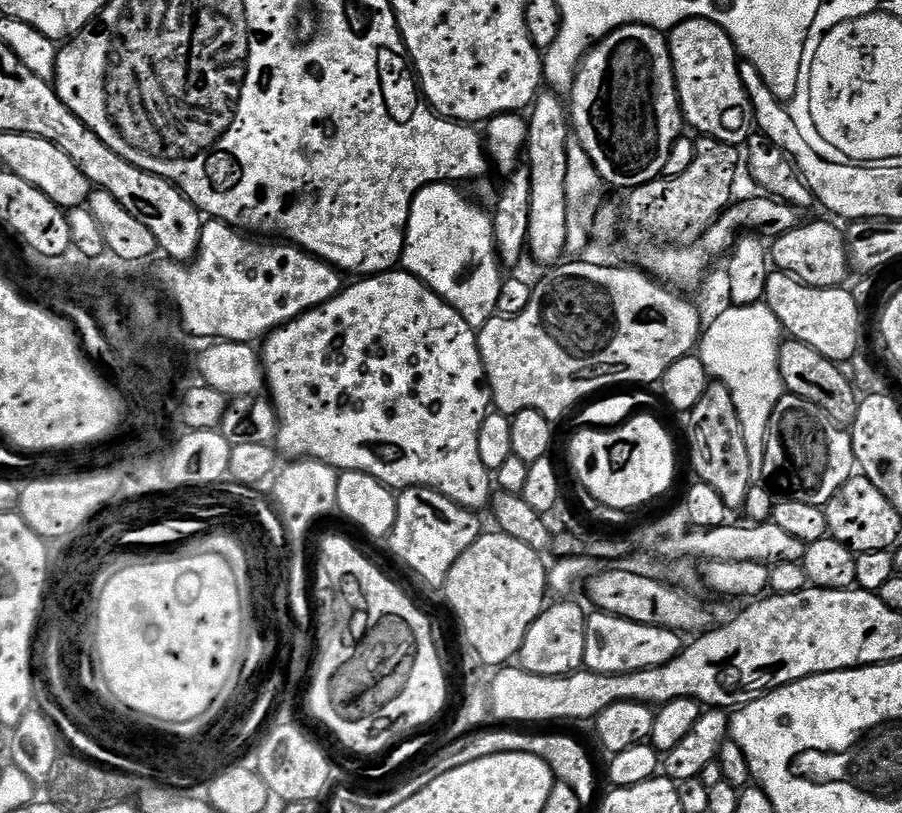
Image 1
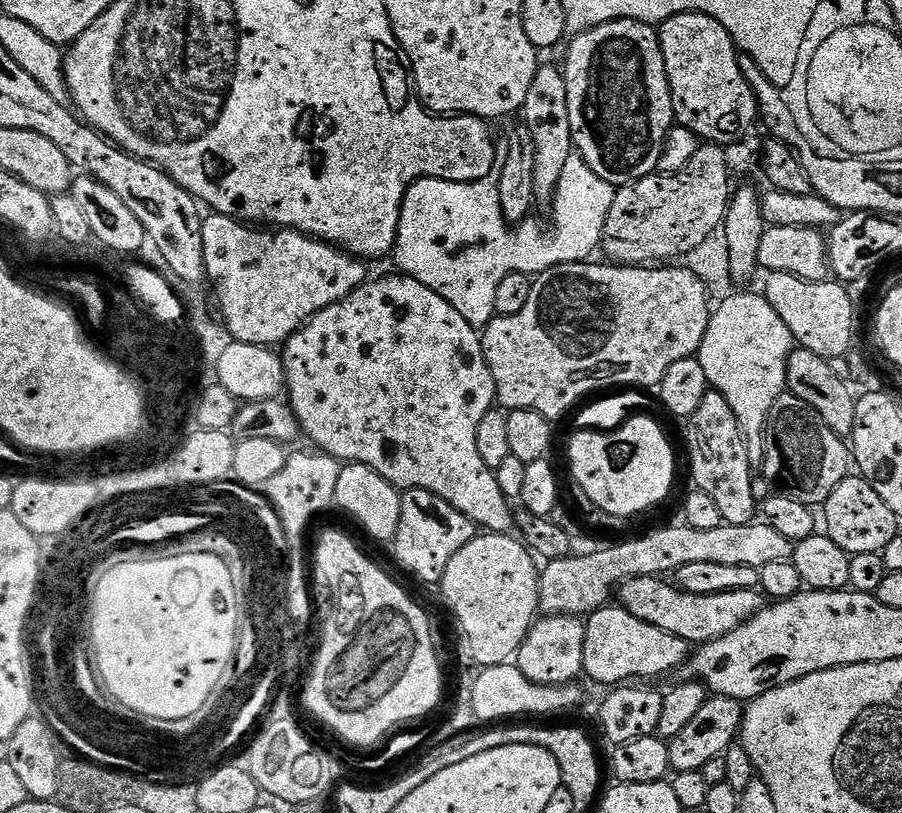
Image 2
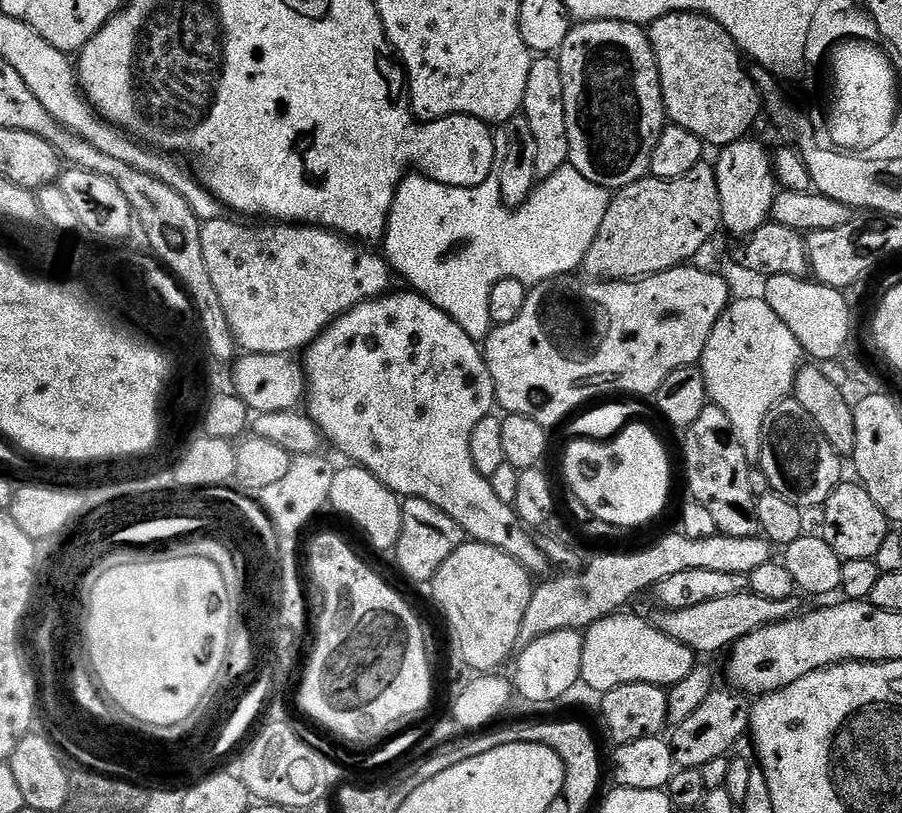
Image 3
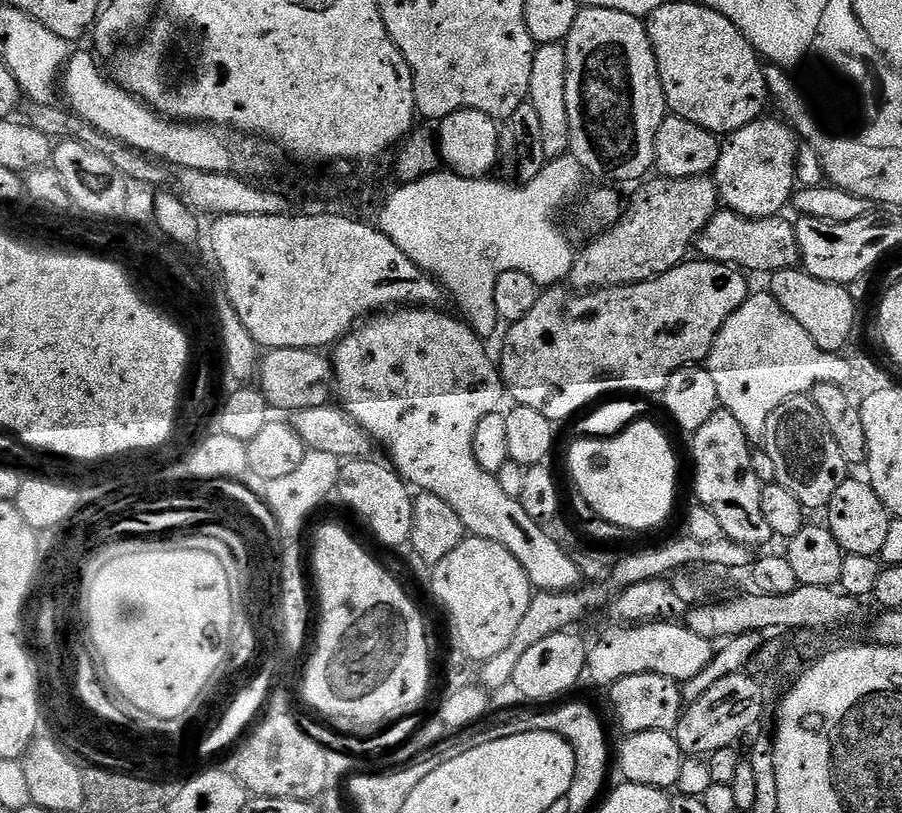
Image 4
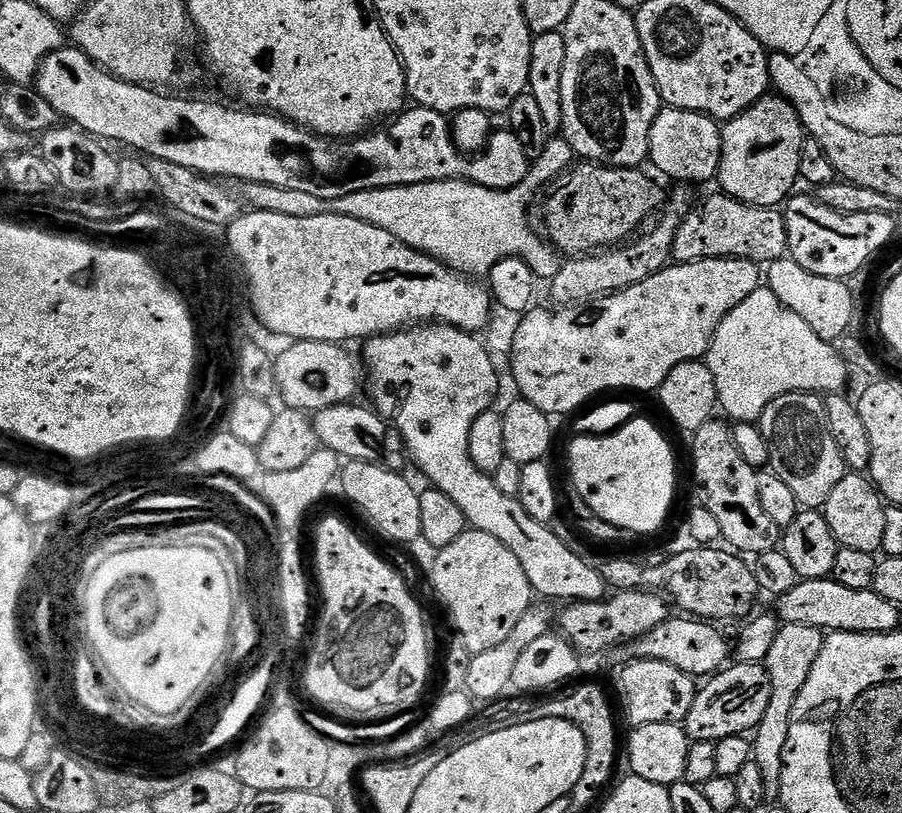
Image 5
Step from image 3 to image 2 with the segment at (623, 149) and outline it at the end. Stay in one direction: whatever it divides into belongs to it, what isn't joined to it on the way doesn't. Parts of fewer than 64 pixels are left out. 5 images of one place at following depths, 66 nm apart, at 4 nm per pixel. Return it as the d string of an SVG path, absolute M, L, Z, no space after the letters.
M612 20L609 24L598 24L589 27L576 40L576 45L568 52L568 57L562 63L564 81L566 82L566 98L570 106L570 130L572 131L572 143L578 156L584 159L584 164L589 168L595 179L609 186L623 186L636 184L642 178L653 175L660 167L660 159L664 153L664 142L668 138L670 129L674 124L672 110L672 92L668 89L668 75L664 65L664 55L660 49L660 37L657 29L650 24L643 24L637 20Z

